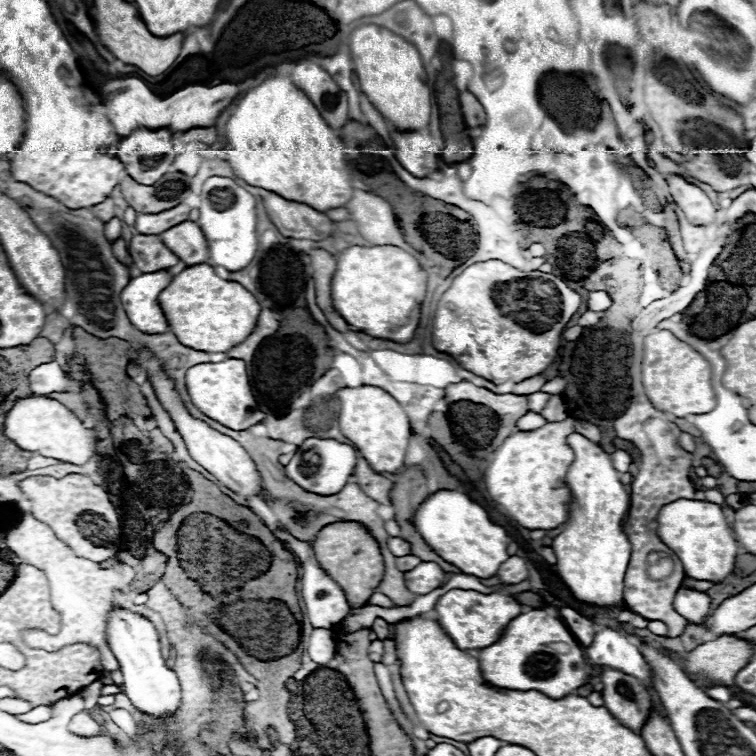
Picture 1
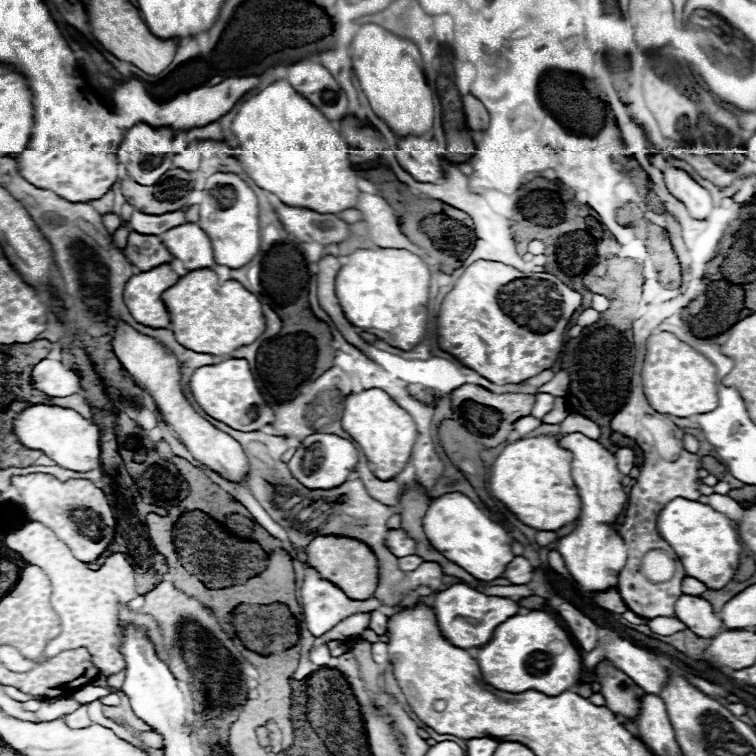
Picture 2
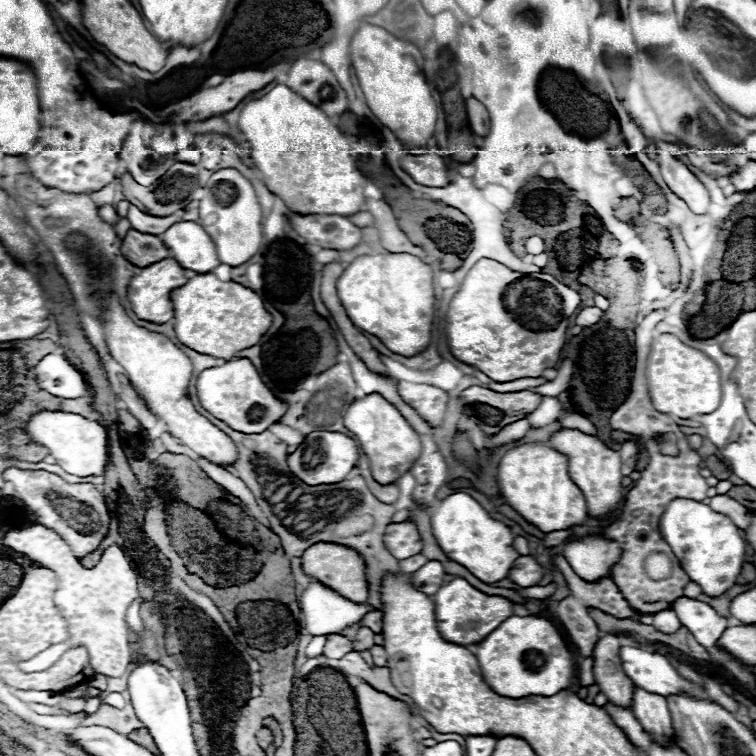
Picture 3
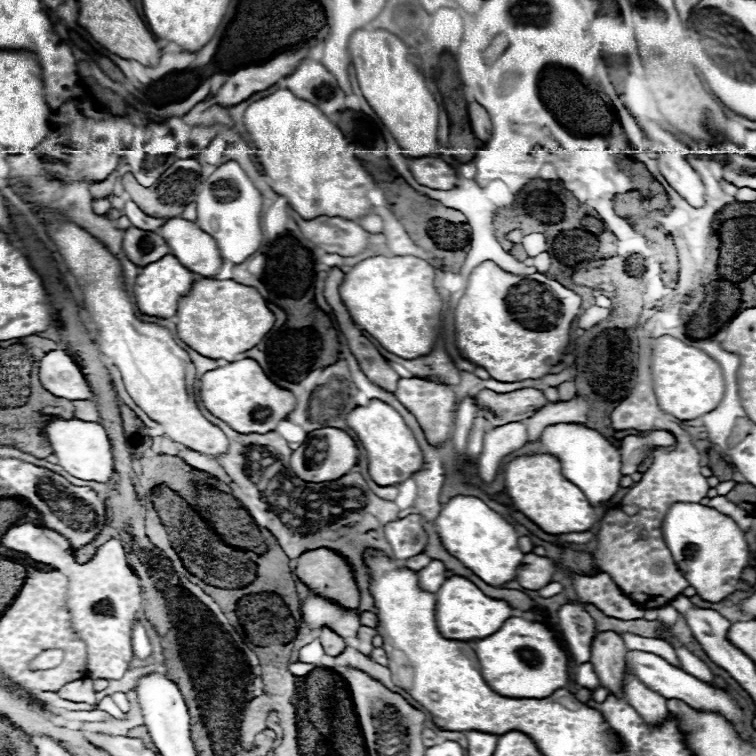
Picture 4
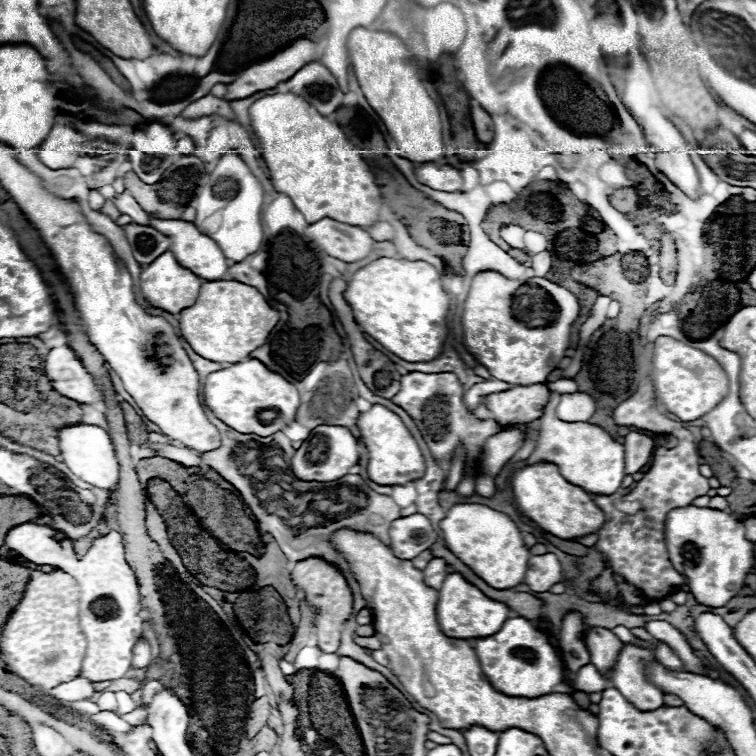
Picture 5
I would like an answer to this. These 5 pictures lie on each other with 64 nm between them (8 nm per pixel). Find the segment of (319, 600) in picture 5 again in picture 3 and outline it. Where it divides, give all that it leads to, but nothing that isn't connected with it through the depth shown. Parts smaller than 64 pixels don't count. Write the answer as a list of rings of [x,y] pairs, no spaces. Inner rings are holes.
[[[326,542],[310,546],[302,554],[302,572],[308,574],[314,580],[320,580],[320,584],[324,584],[326,588],[332,588],[334,592],[340,592],[340,596],[344,596],[346,600],[352,600],[354,604],[362,604],[368,598],[364,562],[354,550],[350,550],[346,546],[326,544]],[[326,634],[326,644],[324,644],[324,656],[326,658],[342,658],[346,652],[352,650],[350,640],[338,634]]]

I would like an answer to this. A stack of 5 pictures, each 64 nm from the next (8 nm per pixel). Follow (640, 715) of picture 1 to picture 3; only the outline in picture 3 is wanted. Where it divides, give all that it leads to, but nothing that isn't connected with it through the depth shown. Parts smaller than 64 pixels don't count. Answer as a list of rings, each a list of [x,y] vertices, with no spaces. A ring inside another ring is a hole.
[[[612,634],[596,642],[596,648],[592,652],[594,676],[596,684],[600,686],[600,692],[604,692],[610,702],[618,706],[630,706],[634,682],[620,668],[620,656],[618,656],[620,646],[622,640]]]

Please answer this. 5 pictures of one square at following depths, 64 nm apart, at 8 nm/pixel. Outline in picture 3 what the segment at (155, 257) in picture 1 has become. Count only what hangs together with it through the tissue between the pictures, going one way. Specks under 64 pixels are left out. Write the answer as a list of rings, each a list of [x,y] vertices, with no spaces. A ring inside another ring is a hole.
[[[128,230],[128,234],[122,240],[122,254],[128,262],[146,268],[154,262],[160,262],[164,258],[170,258],[170,250],[164,246],[164,242],[156,234],[144,234],[136,230]]]

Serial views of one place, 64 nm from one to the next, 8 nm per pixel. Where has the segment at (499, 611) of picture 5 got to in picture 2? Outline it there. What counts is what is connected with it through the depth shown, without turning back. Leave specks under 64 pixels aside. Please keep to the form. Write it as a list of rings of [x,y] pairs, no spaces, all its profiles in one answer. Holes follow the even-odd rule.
[[[452,584],[450,588],[438,592],[432,600],[432,606],[442,636],[458,648],[472,648],[486,644],[492,638],[494,628],[504,620],[508,620],[508,616],[514,616],[518,612],[518,604],[514,600],[500,596],[486,596],[466,584]]]

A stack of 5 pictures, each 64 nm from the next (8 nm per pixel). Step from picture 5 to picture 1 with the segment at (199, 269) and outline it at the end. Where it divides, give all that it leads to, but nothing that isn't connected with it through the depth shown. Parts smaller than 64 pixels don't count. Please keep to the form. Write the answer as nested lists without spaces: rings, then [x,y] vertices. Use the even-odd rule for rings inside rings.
[[[186,220],[182,224],[176,224],[162,232],[160,238],[164,240],[164,244],[168,244],[168,248],[172,248],[172,252],[176,252],[176,256],[180,256],[186,266],[208,262],[208,244],[196,222]]]

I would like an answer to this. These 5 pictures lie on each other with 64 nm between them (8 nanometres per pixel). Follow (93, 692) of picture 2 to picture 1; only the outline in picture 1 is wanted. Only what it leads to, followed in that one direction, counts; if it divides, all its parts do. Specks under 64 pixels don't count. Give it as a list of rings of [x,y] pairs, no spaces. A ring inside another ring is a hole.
[[[114,608],[108,618],[108,642],[116,660],[120,662],[124,682],[120,687],[104,685],[101,695],[124,692],[134,704],[134,708],[150,718],[168,718],[170,714],[174,714],[182,704],[182,690],[180,690],[176,674],[166,666],[160,654],[160,640],[152,622],[148,622],[146,618],[138,614]]]

